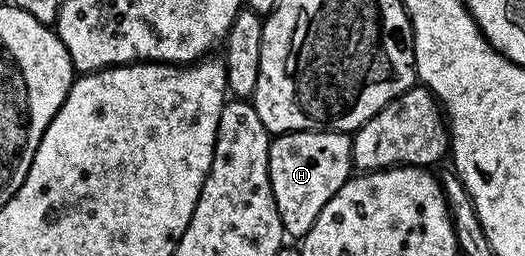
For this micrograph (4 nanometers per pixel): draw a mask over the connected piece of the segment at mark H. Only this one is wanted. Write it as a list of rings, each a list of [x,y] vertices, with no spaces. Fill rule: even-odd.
[[[308,131],[272,136],[269,179],[284,234],[288,238],[303,238],[313,227],[317,215],[321,215],[321,207],[333,199],[335,192],[347,182],[352,173],[351,137],[346,133]]]

